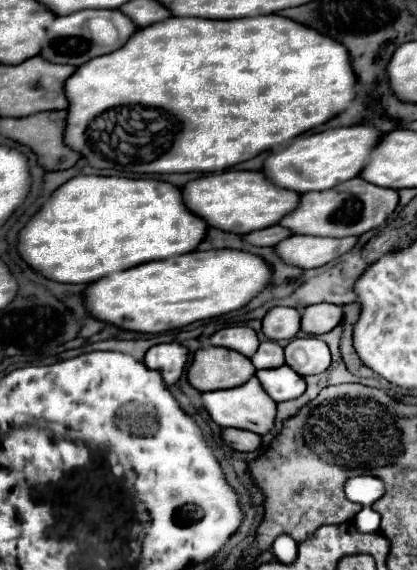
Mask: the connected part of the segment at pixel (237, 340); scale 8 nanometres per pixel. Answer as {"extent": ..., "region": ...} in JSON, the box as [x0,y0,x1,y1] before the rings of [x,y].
{"extent":[210,327,260,357],"region":[[[224,327],[220,331],[216,331],[212,337],[210,337],[210,343],[212,345],[218,345],[218,347],[228,347],[228,349],[234,349],[246,357],[252,357],[260,345],[258,337],[256,337],[256,331],[252,327]]]}

